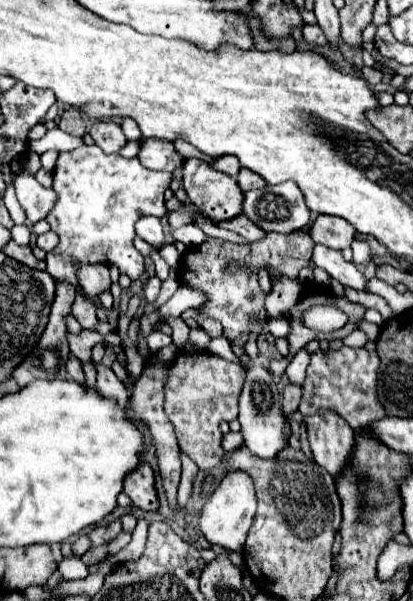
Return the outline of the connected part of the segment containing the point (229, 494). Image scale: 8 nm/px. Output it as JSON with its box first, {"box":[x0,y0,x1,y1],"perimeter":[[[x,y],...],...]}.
{"box":[198,473,256,551],"perimeter":[[[230,473],[230,477],[226,477],[226,481],[222,481],[216,487],[212,497],[202,507],[198,531],[214,545],[226,547],[230,551],[242,551],[254,513],[256,513],[256,497],[250,477],[246,477],[246,473]]]}

